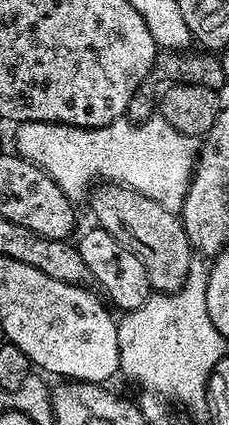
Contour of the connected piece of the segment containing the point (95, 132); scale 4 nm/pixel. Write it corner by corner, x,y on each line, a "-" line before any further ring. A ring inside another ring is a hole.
161,116
150,118
139,126
126,121
121,117
97,128
67,126
65,122
23,122
17,127
16,150
21,157
35,162
50,174
55,184
72,200
85,199
95,185
94,178
102,177
102,180
127,184
164,204
164,208
181,211
196,167
195,139
172,128

